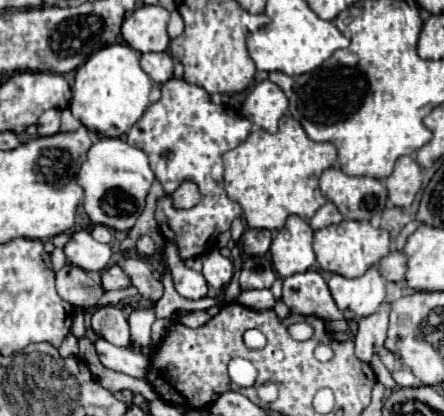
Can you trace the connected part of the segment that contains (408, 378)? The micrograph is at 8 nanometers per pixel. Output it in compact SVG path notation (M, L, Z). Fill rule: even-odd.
M401 367L401 369L395 369L391 375L399 387L417 387L419 385L419 379L415 379L415 375L409 369Z

